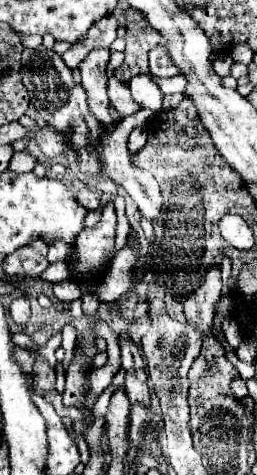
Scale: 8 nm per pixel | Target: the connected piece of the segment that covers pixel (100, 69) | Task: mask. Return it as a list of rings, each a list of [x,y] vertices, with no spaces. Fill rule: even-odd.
[[[93,50],[89,56],[79,64],[83,86],[89,96],[89,108],[105,126],[113,128],[113,118],[109,114],[109,98],[107,98],[107,62],[109,50]]]

